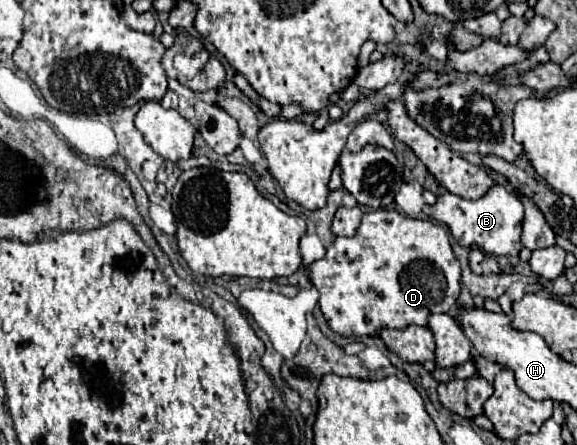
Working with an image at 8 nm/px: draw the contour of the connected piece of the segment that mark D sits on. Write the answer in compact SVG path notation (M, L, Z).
M379 208L379 210L371 210L363 216L361 220L361 226L357 228L355 236L351 238L335 238L333 244L327 248L327 254L313 262L309 266L309 278L313 282L313 286L319 290L319 306L323 310L323 316L327 320L327 324L331 326L333 332L341 334L341 336L373 336L377 334L381 328L405 328L405 326L411 326L411 324L417 324L417 326L427 326L427 318L431 314L437 314L437 312L449 312L457 298L459 298L459 292L461 292L461 268L459 268L459 262L451 250L451 242L449 242L449 234L445 230L443 224L437 224L437 222L431 222L431 220L419 220L419 218L409 218L409 216L403 216L399 214L397 210L385 210L385 208Z

